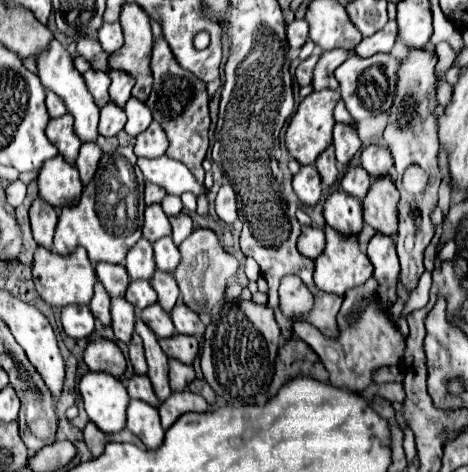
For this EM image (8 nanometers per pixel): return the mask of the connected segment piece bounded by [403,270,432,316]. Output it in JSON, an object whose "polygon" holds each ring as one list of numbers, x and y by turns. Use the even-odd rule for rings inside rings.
{"polygon":[[425,270,420,277,417,287,410,293,410,297,404,305,403,312,406,316,414,310,426,306,429,301,429,292,432,285,432,274]]}

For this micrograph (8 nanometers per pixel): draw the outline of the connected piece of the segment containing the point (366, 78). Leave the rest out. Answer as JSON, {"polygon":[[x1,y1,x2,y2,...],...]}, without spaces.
{"polygon":[[350,54,348,60,336,68,334,74,340,82,342,100,356,122,378,116,392,106,396,92,396,64,398,58,394,58,392,54,374,54,372,58,360,58,356,54]]}

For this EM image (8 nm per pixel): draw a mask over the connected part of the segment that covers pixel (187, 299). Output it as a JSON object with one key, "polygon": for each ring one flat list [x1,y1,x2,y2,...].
{"polygon":[[208,228,194,230,178,248,180,248,182,260,174,272,174,278,176,278,178,288,180,288,180,298,194,312,198,312,198,314,208,312,214,304,218,304,224,298,226,280,236,274,238,262,232,254,228,254,222,248,216,232,212,232]]}

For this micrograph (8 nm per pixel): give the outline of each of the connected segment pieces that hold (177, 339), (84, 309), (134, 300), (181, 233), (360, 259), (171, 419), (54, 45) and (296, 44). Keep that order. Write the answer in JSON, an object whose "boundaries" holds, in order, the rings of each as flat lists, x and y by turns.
{"boundaries":[[[174,334,170,338,160,338,160,348,164,348,168,358,176,358,184,364,192,364,198,354,198,340,194,336]],[[84,304,64,306,60,312,60,320,62,320,64,332,72,338,88,338,94,330,94,316,90,308]],[[132,280,128,290,126,290,126,300,130,304,134,304,136,310,142,310,148,304,156,302,156,292,152,290,148,280]],[[180,212,176,216,170,216,170,224,172,224,172,240,174,240,176,246,194,230,192,218,184,212]],[[326,226,326,248,324,252,314,260,316,268,314,268,314,282,320,290,324,292,332,292,332,294,344,294,346,290,364,284,364,280,368,280,368,276,372,276,372,262,368,260,368,256,358,248,358,240,356,236,342,236,338,230]],[[182,390,182,392,172,392,170,398,160,404,160,420,162,420,162,428,168,430,182,414,186,412,206,412,208,404,202,396,190,392,190,390]],[[54,38,48,48,44,48,40,52,40,56,36,58,36,64,38,64,38,78,42,82,42,86,46,86,48,90,52,90,54,94,58,94,62,98,62,102,66,104,68,112,74,116,74,130,78,134,78,138,82,142,94,142,96,136,98,136,98,106,94,104,92,100,92,94,88,92,86,84,84,84,84,78,82,74,74,68,74,60,72,56,68,54,68,50]],[[294,20,286,26,286,38,288,38,288,44,290,48,298,50,304,46,304,42,308,40,308,24,306,20]]]}

